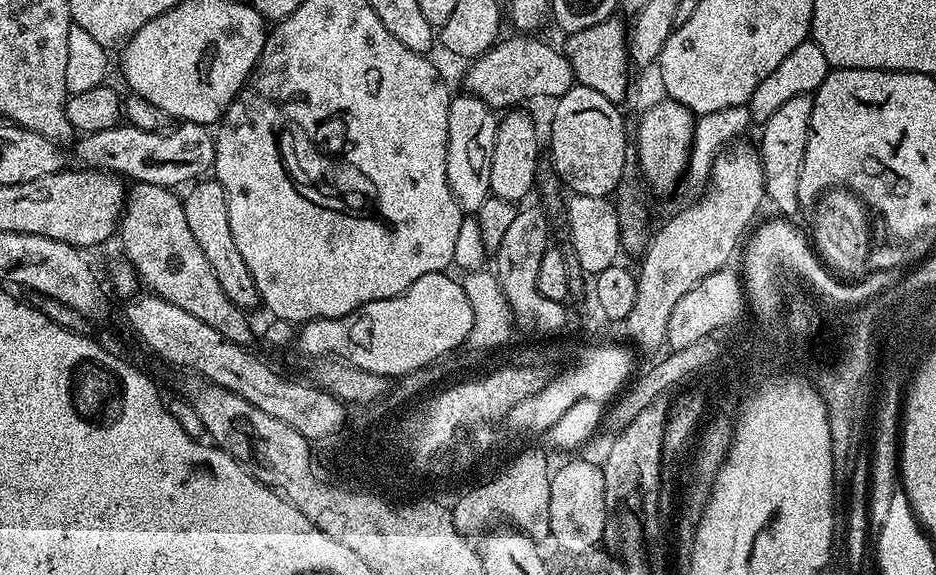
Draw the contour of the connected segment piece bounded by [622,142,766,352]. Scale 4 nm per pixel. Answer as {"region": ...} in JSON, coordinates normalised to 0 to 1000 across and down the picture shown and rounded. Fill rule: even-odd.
{"region":[[[795,247],[777,252],[765,273],[757,334],[723,376],[716,377],[702,403],[700,398],[686,438],[688,454],[679,480],[682,511],[677,518],[677,539],[666,557],[665,570],[688,612],[710,603],[713,560],[720,532],[756,478],[779,464],[778,450],[785,438],[787,443],[797,405],[804,395],[808,367],[817,357],[816,304],[809,252],[791,249]]]}

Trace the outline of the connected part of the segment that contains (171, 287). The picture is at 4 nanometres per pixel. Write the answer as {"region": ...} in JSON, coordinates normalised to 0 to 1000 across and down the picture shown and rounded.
{"region":[[[149,317],[140,322],[126,391],[126,419],[137,443],[137,456],[166,513],[186,532],[194,532],[199,546],[207,546],[207,553],[220,560],[220,567],[229,567],[237,588],[246,588],[251,598],[268,600],[266,544],[246,525],[237,497],[233,497],[233,483],[229,470],[224,470],[220,442],[216,442],[207,407],[203,407],[196,346],[188,339],[183,327]]]}

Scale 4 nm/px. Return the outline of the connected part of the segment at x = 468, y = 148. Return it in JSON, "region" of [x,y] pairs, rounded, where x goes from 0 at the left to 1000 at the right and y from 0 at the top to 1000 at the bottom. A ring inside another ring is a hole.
{"region":[[[493,163],[480,172],[476,310],[491,367],[497,372],[509,372],[515,355],[526,341],[524,282],[528,275],[531,214],[531,197],[510,167]]]}

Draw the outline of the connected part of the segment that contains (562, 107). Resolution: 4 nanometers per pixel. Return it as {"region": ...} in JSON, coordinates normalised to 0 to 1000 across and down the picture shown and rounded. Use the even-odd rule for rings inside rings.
{"region":[[[615,146],[611,151],[604,167],[597,169],[597,172],[593,176],[593,181],[594,190],[590,195],[590,285],[594,290],[592,299],[599,322],[601,322],[608,336],[618,341],[653,343],[655,336],[658,334],[662,317],[668,311],[669,303],[667,303],[667,290],[671,285],[671,254],[673,261],[673,230],[671,237],[670,226],[667,224],[667,202],[662,197],[663,190],[656,177],[652,177],[652,170],[643,170],[643,163],[639,163],[639,157],[630,157],[621,146]]]}

